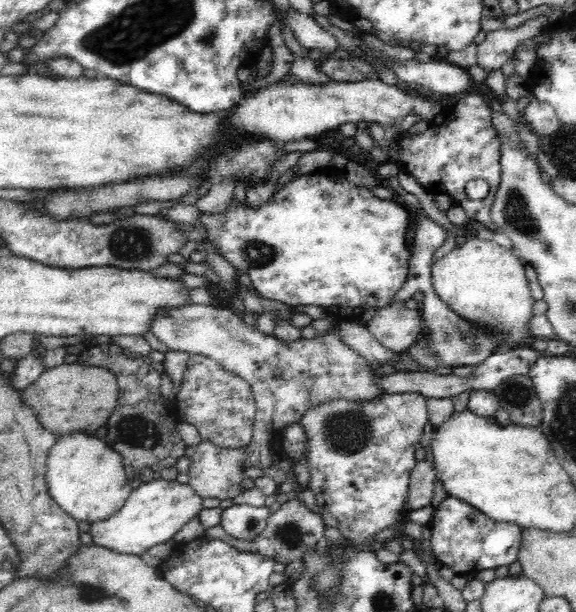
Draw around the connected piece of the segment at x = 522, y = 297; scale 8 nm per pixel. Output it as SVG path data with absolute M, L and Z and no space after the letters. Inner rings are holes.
M472 236L466 238L463 245L453 247L448 254L441 255L431 266L431 281L435 293L448 305L456 314L471 322L480 322L496 329L496 333L502 333L506 337L504 349L515 348L524 344L524 338L530 338L531 332L528 329L528 322L534 316L532 306L534 297L528 284L525 273L526 262L519 256L512 255L510 249L498 245L493 240L482 240Z

